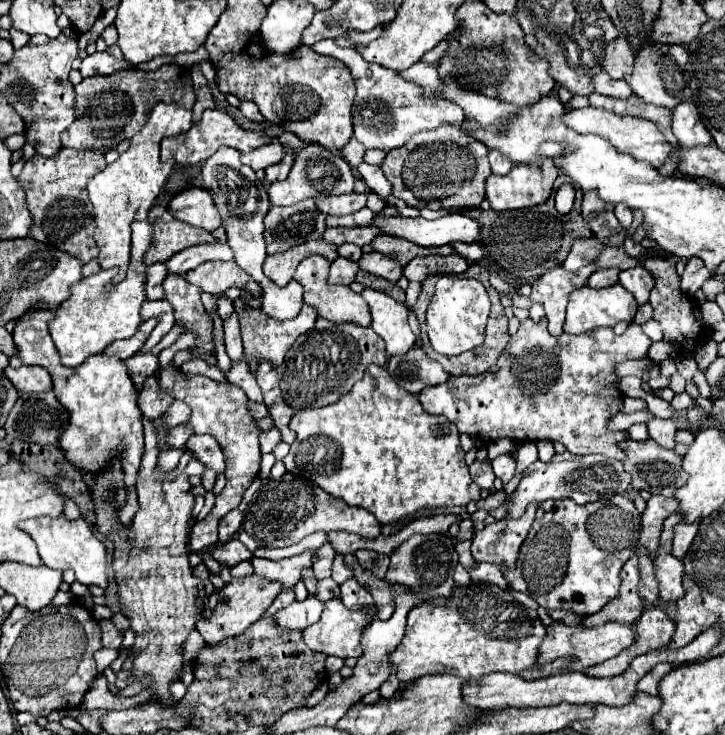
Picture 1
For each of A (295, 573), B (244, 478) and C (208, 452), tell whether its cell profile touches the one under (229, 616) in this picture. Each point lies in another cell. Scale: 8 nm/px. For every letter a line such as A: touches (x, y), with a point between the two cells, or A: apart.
A: touches (269, 579)
B: apart
C: apart

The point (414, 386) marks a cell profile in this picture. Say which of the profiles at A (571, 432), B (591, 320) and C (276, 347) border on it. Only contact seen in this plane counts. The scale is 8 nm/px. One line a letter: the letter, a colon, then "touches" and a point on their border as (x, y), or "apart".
A: touches (434, 386)
B: apart
C: apart

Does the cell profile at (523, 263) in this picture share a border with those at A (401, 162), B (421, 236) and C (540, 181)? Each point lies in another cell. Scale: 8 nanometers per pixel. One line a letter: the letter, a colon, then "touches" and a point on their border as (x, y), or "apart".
A: touches (470, 208)
B: touches (476, 223)
C: touches (522, 208)

